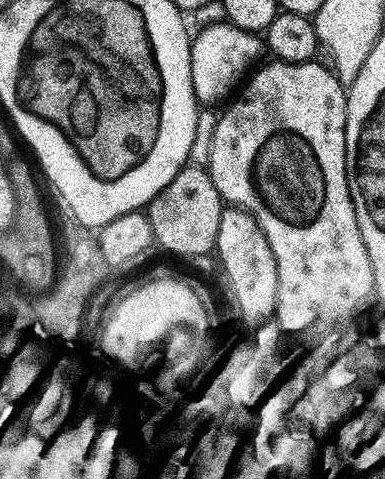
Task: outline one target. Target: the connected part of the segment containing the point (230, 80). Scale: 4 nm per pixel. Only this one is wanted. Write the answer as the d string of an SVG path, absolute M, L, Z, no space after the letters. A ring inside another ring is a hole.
M227 21L209 23L201 26L199 30L191 40L190 73L194 93L201 104L216 105L212 103L218 102L219 99L227 100L241 86L245 76L253 70L252 62L259 57L260 47L262 51L262 39L259 34L238 29Z

